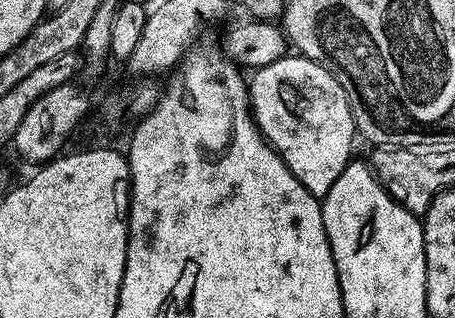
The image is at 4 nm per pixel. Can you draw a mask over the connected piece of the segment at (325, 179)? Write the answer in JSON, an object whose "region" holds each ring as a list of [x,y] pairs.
{"region":[[[287,53],[282,59],[266,63],[248,79],[248,94],[252,118],[267,144],[284,160],[288,169],[308,189],[308,193],[324,197],[328,189],[352,162],[350,146],[356,140],[354,118],[348,97],[316,61],[297,53]]]}

